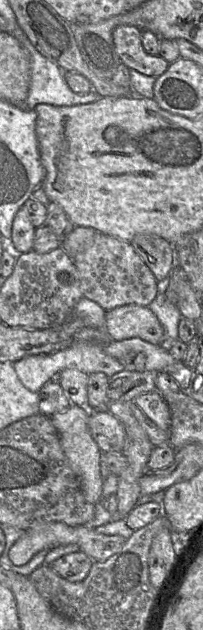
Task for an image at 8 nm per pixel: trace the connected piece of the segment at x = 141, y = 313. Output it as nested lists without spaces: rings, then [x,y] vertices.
[[[136,304],[108,310],[105,329],[115,341],[137,337],[156,345],[161,345],[165,333],[159,319],[148,306]]]

